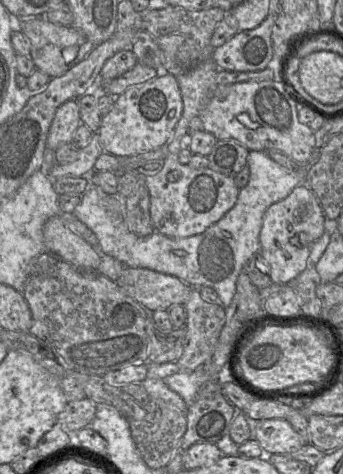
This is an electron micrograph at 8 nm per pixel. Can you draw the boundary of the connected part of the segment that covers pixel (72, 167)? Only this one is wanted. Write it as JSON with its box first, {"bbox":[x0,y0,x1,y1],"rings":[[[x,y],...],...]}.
{"bbox":[50,133,102,180],"rings":[[[93,133],[86,146],[78,149],[76,157],[66,164],[55,164],[50,178],[52,180],[62,177],[83,177],[94,171],[94,164],[102,150],[99,137]]]}

